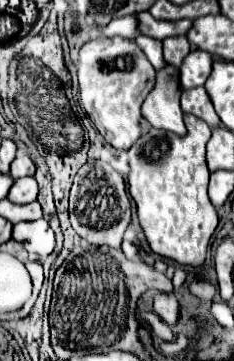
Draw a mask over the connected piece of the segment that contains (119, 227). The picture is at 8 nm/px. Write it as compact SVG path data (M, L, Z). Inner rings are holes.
M105 175L105 177L101 177L101 185L99 183L95 185L95 181L93 181L93 193L91 191L89 193L71 191L69 193L69 219L71 219L73 229L89 243L109 245L113 249L119 249L123 233L125 233L127 225L131 223L131 203L129 203L129 195L125 195L123 177ZM87 207L89 207L89 211L85 211Z

